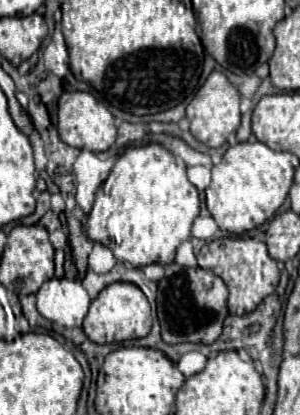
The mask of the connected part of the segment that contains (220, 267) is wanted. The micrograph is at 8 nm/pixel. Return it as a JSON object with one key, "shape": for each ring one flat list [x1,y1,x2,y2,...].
{"shape":[[219,238,201,248,197,254,199,266,221,276,229,288,229,314,249,314,253,312,263,298,275,292,279,284,277,262,267,254,265,242,253,238]]}

